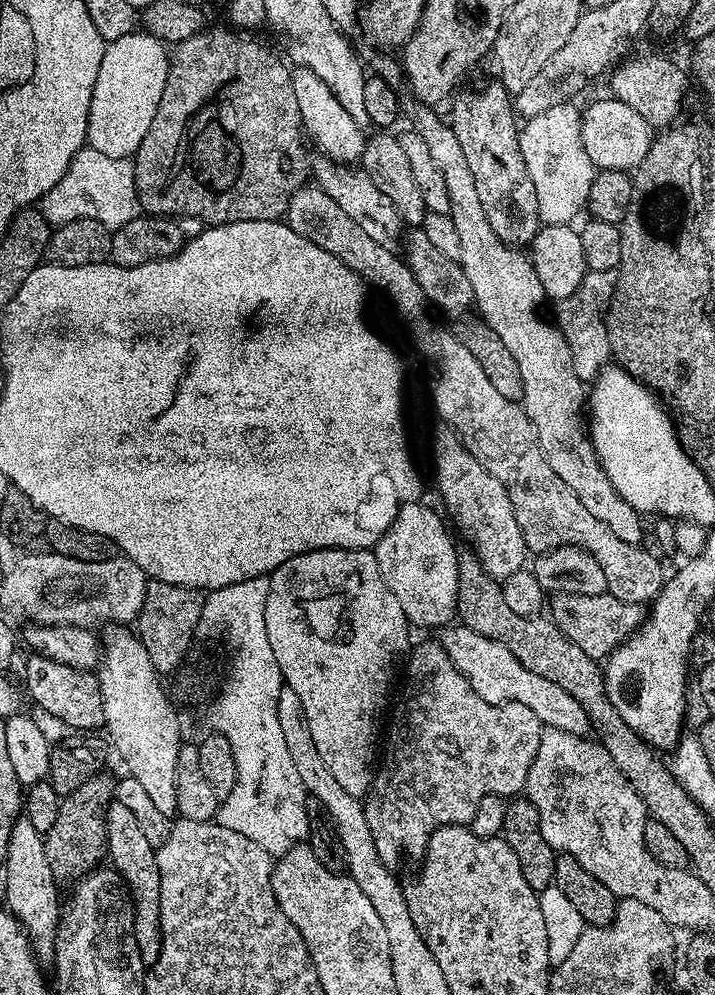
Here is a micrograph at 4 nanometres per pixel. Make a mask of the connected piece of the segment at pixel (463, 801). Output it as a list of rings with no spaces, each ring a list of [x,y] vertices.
[[[435,639],[415,648],[416,645],[407,657],[408,677],[404,680],[404,693],[400,696],[396,713],[395,708],[391,713],[382,759],[372,777],[372,788],[364,800],[366,822],[370,825],[370,834],[374,836],[378,858],[382,858],[382,862],[393,870],[399,869],[403,856],[423,857],[428,839],[442,826],[471,825],[476,807],[487,795],[519,797],[524,792],[534,754],[538,754],[542,731],[541,722],[530,706],[491,704],[486,702],[486,698],[478,698],[470,682],[466,682],[444,647]]]

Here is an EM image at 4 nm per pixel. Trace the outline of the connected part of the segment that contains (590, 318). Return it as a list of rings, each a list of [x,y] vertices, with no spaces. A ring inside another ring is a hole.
[[[610,270],[588,271],[578,290],[574,290],[570,298],[555,305],[554,323],[566,338],[566,346],[570,346],[570,354],[574,358],[574,374],[578,374],[578,378],[585,382],[595,381],[596,375],[606,367],[612,356],[605,312],[616,289],[616,278],[617,273]]]

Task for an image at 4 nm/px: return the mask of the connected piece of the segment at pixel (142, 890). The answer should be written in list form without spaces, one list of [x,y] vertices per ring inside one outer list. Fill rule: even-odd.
[[[118,803],[108,805],[106,816],[108,831],[108,856],[111,867],[124,880],[128,888],[130,903],[134,910],[134,926],[132,936],[138,942],[138,954],[142,954],[142,962],[146,966],[158,962],[158,954],[162,954],[162,910],[160,909],[160,875],[156,861],[156,848],[146,838],[146,830],[134,818],[134,813],[127,806]]]

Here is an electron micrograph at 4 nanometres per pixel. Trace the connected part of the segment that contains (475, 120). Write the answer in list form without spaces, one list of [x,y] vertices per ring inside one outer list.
[[[499,82],[486,85],[481,92],[458,96],[452,108],[450,127],[458,138],[458,146],[462,146],[462,154],[466,154],[470,174],[474,174],[482,210],[486,210],[486,218],[498,238],[513,246],[531,245],[542,221],[534,181],[530,179],[530,170],[526,170],[522,158],[513,97]]]

